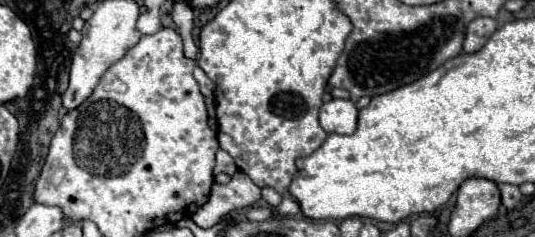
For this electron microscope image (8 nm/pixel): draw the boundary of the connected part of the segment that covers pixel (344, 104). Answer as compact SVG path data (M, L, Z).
M333 99L329 103L323 103L319 111L319 123L327 133L341 133L341 135L353 135L353 129L357 129L357 107L349 99Z

